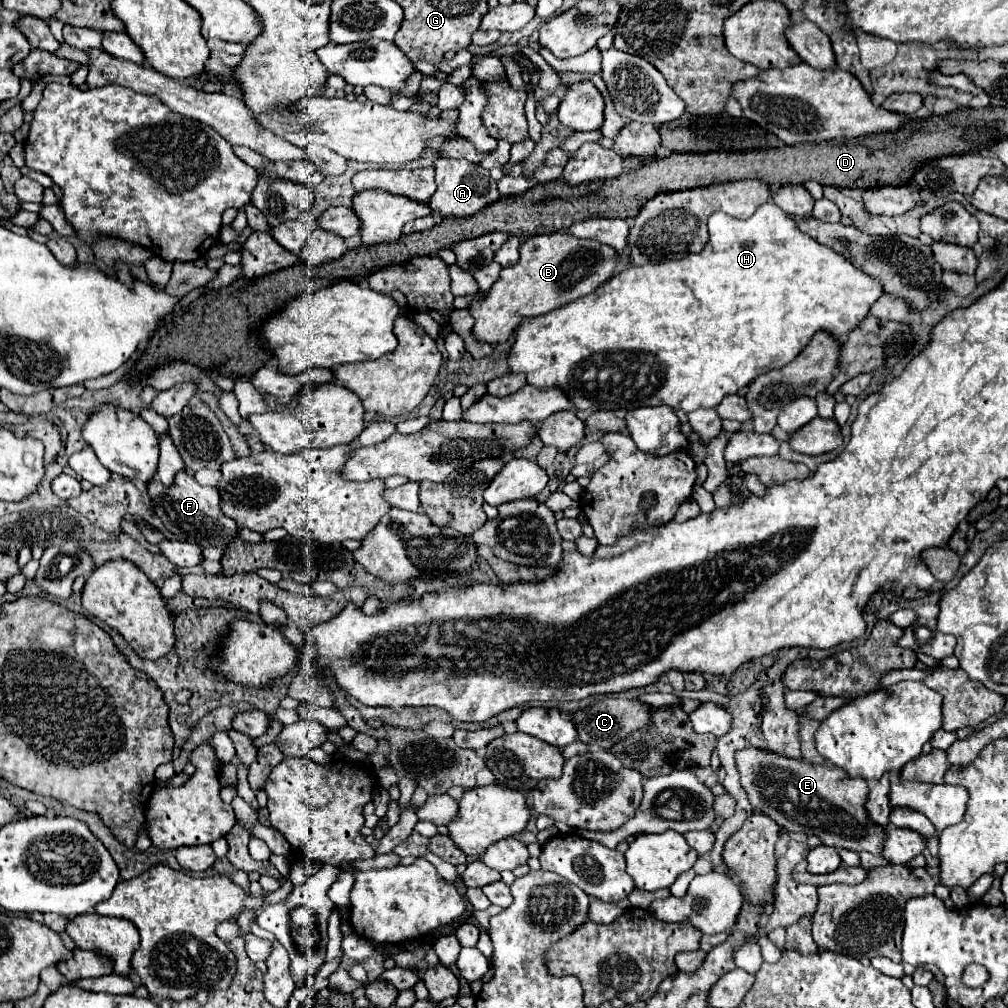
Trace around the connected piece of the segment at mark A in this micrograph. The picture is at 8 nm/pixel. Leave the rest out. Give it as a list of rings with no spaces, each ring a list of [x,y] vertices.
[[[439,158],[435,162],[435,170],[437,190],[431,196],[429,206],[433,212],[439,212],[441,216],[471,216],[481,208],[489,206],[491,202],[499,200],[497,182],[489,176],[489,170],[485,170],[479,164],[473,164],[465,158]]]

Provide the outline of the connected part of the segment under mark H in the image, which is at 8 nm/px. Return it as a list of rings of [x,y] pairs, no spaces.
[[[765,202],[763,206],[759,206],[757,212],[747,220],[739,220],[723,212],[715,212],[707,220],[707,226],[709,226],[709,242],[705,244],[703,252],[683,256],[683,262],[671,260],[661,264],[629,266],[621,274],[609,278],[595,292],[583,298],[577,298],[575,302],[567,302],[539,318],[529,318],[529,320],[525,318],[525,322],[519,324],[515,330],[515,344],[511,346],[509,358],[507,358],[509,370],[513,374],[519,374],[519,372],[525,374],[527,384],[531,386],[537,386],[537,388],[555,386],[563,390],[567,398],[573,402],[575,410],[617,410],[617,408],[633,410],[641,406],[659,406],[659,404],[667,404],[673,410],[685,410],[685,412],[693,412],[697,408],[715,408],[723,400],[723,396],[735,394],[739,388],[747,386],[759,374],[765,374],[773,368],[783,368],[785,364],[789,364],[811,342],[817,330],[827,330],[835,338],[845,340],[847,334],[869,314],[871,304],[883,294],[883,286],[877,278],[867,276],[859,268],[851,266],[851,262],[847,262],[841,254],[815,242],[809,234],[803,234],[797,228],[797,222],[787,218],[787,214],[779,210],[779,206],[775,206],[773,202]]]

